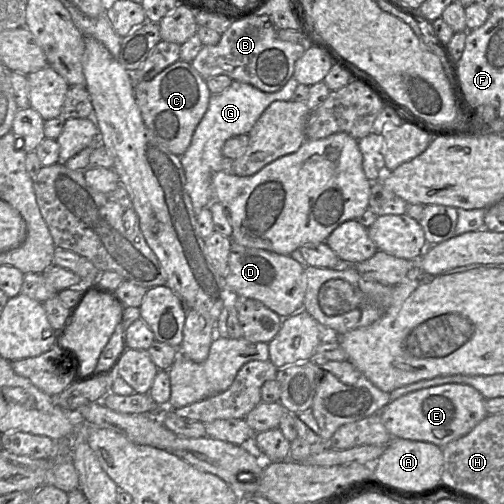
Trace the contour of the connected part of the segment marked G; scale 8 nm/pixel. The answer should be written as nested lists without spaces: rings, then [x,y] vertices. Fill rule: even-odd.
[[[292,76],[280,90],[263,92],[250,84],[233,80],[222,92],[211,95],[208,108],[193,133],[189,147],[180,156],[195,217],[203,208],[216,201],[213,199],[212,177],[216,172],[223,170],[224,143],[234,136],[248,134],[272,102],[292,100],[298,84],[296,78]]]

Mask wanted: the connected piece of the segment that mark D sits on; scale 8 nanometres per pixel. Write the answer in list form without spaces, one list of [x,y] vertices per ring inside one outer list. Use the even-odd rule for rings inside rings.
[[[233,244],[228,258],[225,285],[242,299],[252,298],[279,314],[283,319],[304,308],[305,267],[290,255]]]

